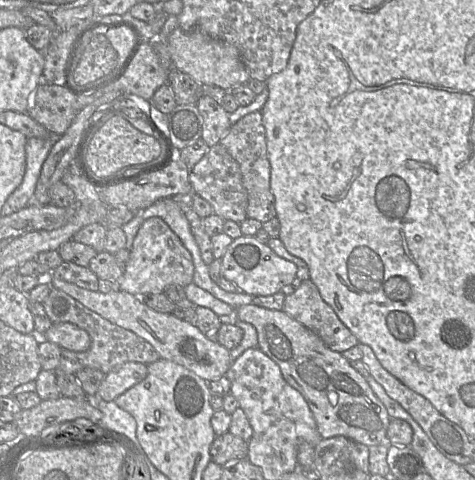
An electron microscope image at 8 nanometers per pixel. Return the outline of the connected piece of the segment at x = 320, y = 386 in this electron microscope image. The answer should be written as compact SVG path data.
M251 303L235 309L235 317L255 327L258 348L280 367L286 382L302 394L313 413L318 432L323 439L344 436L368 447L386 444L387 428L391 418L365 378L340 352L331 350L318 335L291 318L283 310L270 310Z

